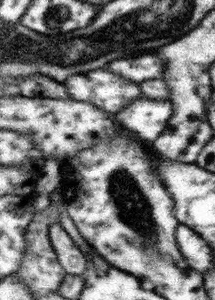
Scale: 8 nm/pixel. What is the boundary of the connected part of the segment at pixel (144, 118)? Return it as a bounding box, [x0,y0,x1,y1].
[116,98,172,145]

